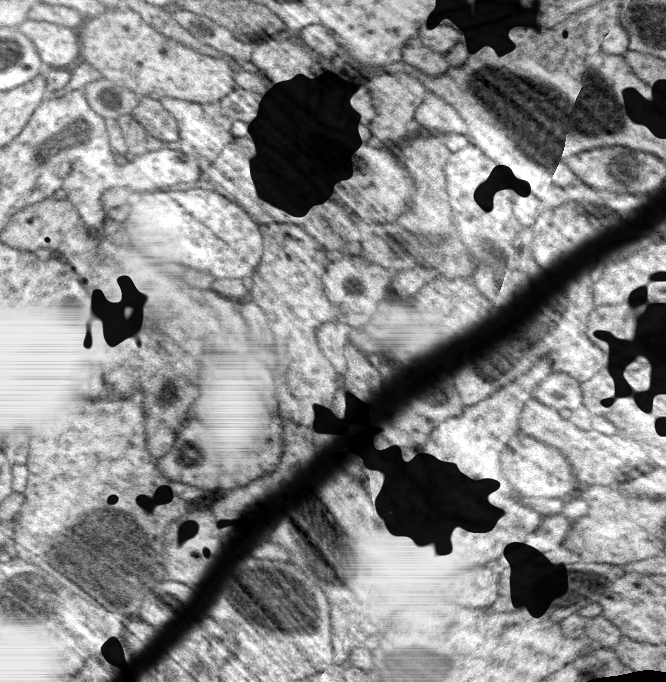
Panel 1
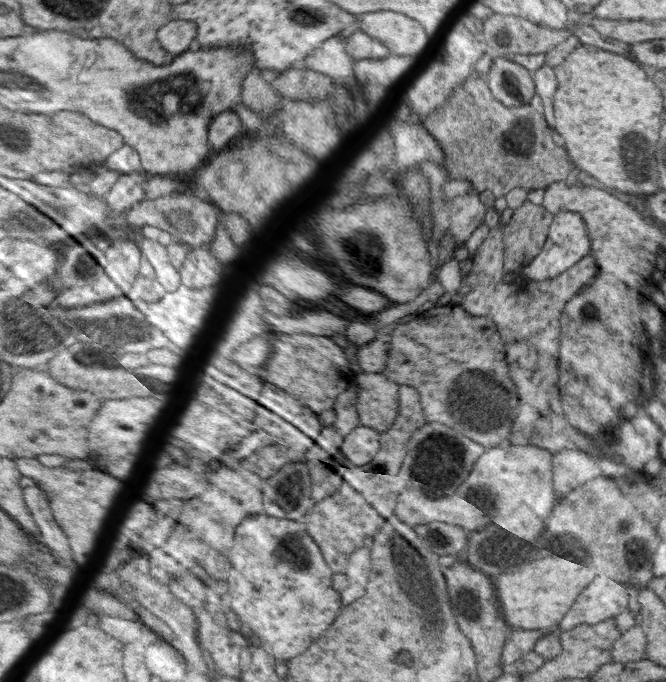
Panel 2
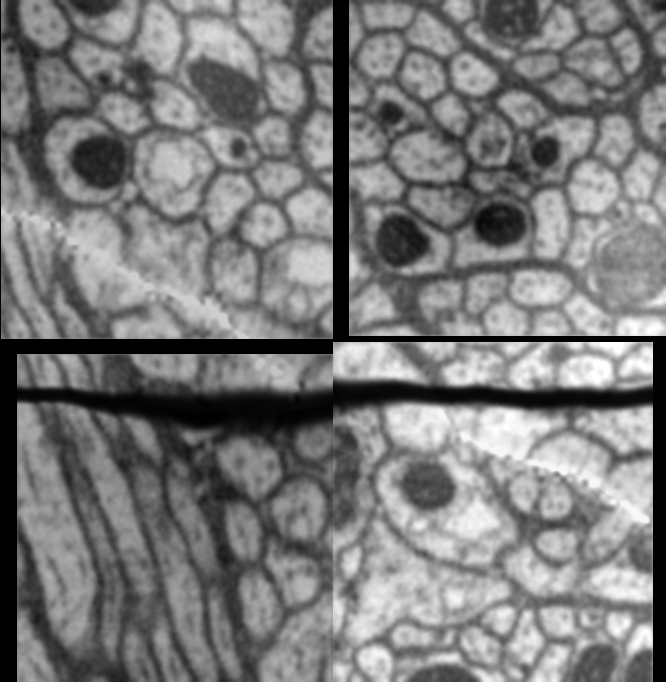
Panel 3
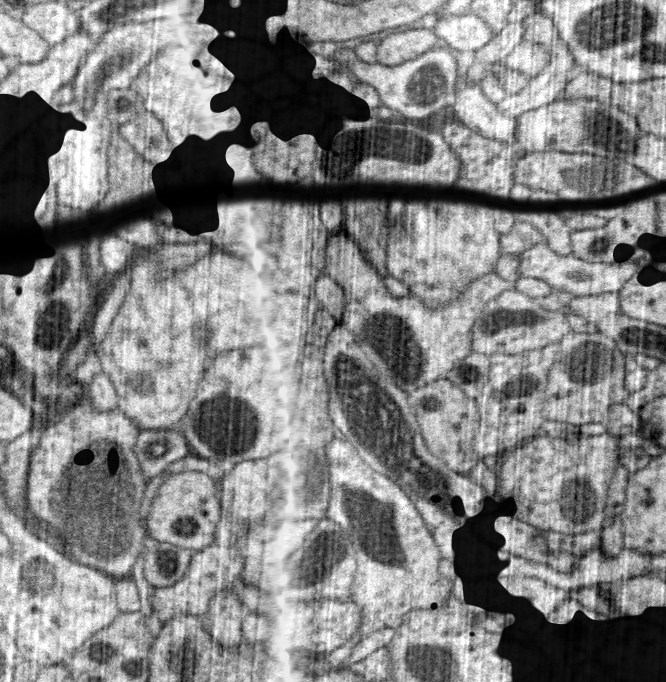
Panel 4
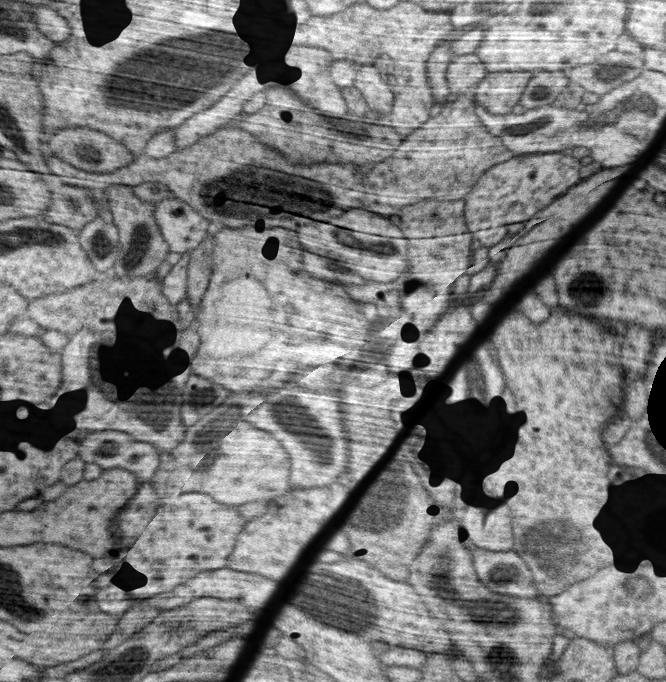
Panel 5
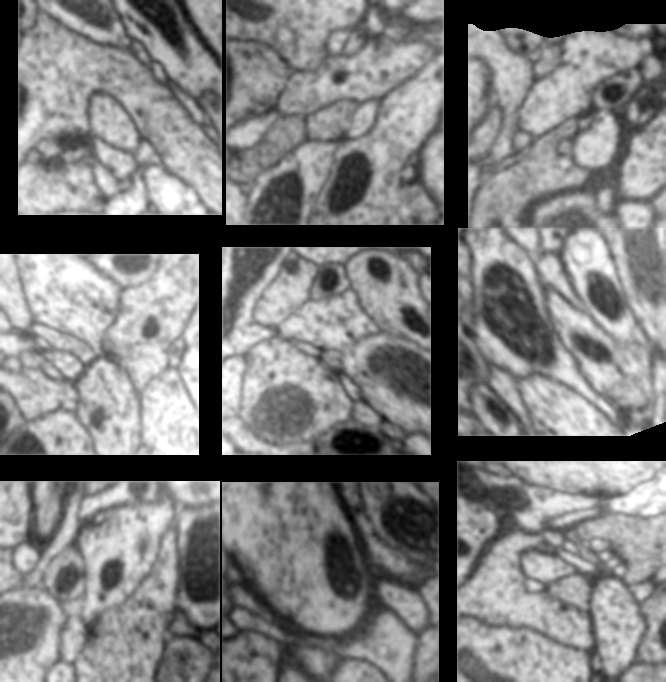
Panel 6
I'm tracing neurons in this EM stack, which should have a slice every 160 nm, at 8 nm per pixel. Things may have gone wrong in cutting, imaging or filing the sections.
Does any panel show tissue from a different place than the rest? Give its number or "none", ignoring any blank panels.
3

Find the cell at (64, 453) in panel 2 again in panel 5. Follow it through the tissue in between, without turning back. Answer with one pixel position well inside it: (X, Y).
(80, 520)

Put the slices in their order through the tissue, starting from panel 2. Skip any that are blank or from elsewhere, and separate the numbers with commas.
2, 6, 4, 1, 5

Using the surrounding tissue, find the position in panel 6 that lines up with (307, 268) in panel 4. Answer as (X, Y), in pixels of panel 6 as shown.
(378, 71)

